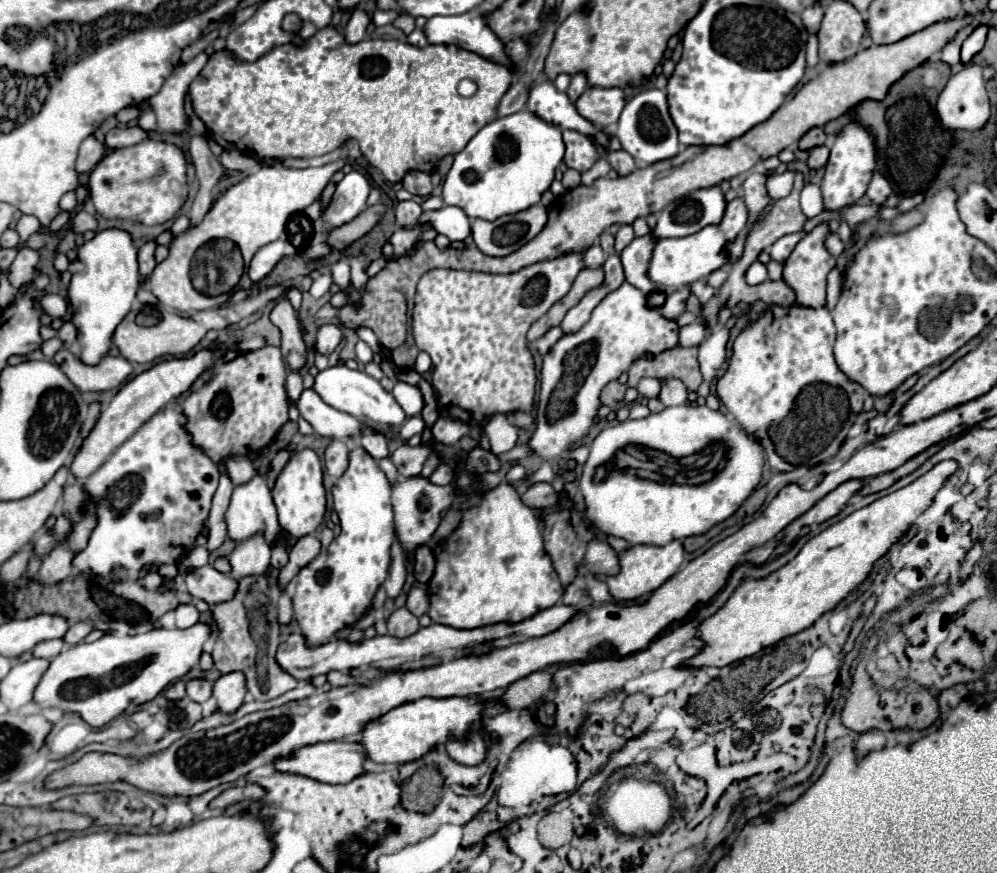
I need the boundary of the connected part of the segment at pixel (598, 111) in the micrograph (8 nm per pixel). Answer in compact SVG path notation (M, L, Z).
M587 88L575 102L579 114L597 126L615 124L623 106L625 96L621 88Z

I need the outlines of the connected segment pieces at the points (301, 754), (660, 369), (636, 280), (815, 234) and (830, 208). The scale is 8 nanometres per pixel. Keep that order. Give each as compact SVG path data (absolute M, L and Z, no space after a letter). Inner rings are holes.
M335 740L335 742L321 742L321 744L305 746L295 756L279 758L275 762L275 768L279 772L293 772L293 774L309 776L313 780L327 782L327 784L347 784L349 780L355 780L357 776L363 776L367 772L365 762L367 762L367 756L365 756L363 744L349 742L349 740Z
M697 346L691 348L673 348L665 350L663 354L655 356L655 362L647 362L645 358L639 358L631 364L629 368L629 386L635 386L639 378L651 376L659 380L667 378L679 378L685 382L689 390L697 390L699 384L703 382L703 376L699 372L699 362L697 362Z
M647 234L641 238L635 238L621 254L621 262L625 268L625 280L629 284L633 284L635 288L639 288L645 294L651 292L663 292L657 284L653 284L647 276L649 270L649 256L653 254L653 244L655 244L655 236Z
M827 222L815 226L791 252L791 256L785 260L783 264L783 280L785 284L789 284L789 288L793 288L795 296L797 296L797 304L799 306L807 306L807 308L823 308L825 306L825 284L827 284L827 274L835 268L835 258L829 254L829 250L825 248L825 238L829 234L829 226Z
M851 122L835 138L829 162L825 166L825 176L823 176L823 182L821 182L823 208L827 212L839 212L839 210L843 210L851 204L857 204L857 200L861 200L865 196L873 172L875 172L875 144L873 144L873 138L863 126Z

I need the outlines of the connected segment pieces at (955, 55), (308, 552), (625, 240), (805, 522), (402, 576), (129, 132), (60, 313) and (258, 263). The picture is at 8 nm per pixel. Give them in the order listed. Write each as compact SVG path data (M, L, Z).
M951 40L951 42L941 50L941 60L947 62L949 66L957 64L957 62L959 62L959 50L961 50L959 40Z
M303 536L303 538L299 538L297 544L289 552L287 566L281 568L281 572L279 572L279 578L277 578L279 586L285 588L295 578L295 574L301 568L305 568L305 564L309 564L319 552L321 552L321 542L315 536Z
M621 226L621 230L615 236L615 252L621 254L621 248L625 248L625 244L629 244L629 240L633 240L633 228L631 226Z
M849 480L841 486L837 486L833 492L829 492L825 498L821 498L813 508L809 508L803 516L799 516L793 524L797 526L809 526L809 524L821 524L833 516L837 516L849 498L857 494L863 488L863 480Z
M395 542L395 544L391 546L391 566L389 566L389 576L387 576L387 580L383 582L383 588L387 590L387 596L395 600L395 598L403 592L405 580L407 580L405 556L403 556L403 550L401 550L399 542Z
M131 126L131 128L113 128L109 130L107 138L105 138L105 144L109 148L125 148L125 146L133 146L133 144L139 144L143 142L145 138L149 138L149 132L139 128L139 126Z
M49 296L49 306L41 306L39 310L51 318L63 318L65 312L67 312L67 306L65 306L65 300L61 296Z
M275 240L275 242L263 246L251 260L249 278L253 282L263 280L277 266L277 262L283 258L283 250L285 250L285 242L283 240Z

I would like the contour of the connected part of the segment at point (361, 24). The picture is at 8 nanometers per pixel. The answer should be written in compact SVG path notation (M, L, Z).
M353 10L351 20L345 28L345 42L347 44L357 44L365 38L365 28L369 24L369 16L363 10Z

